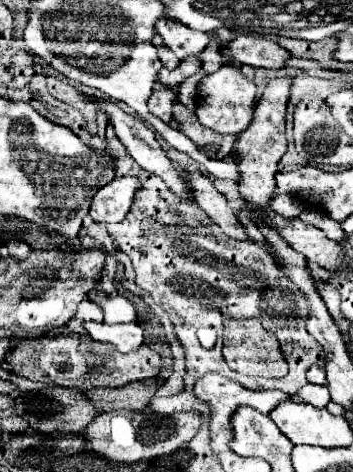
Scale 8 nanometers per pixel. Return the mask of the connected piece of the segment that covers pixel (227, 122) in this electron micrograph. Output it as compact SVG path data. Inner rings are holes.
M222 67L216 73L202 79L198 87L198 121L202 127L208 127L220 135L238 135L242 133L254 115L254 103L256 103L256 85L254 81L248 81L238 69Z

